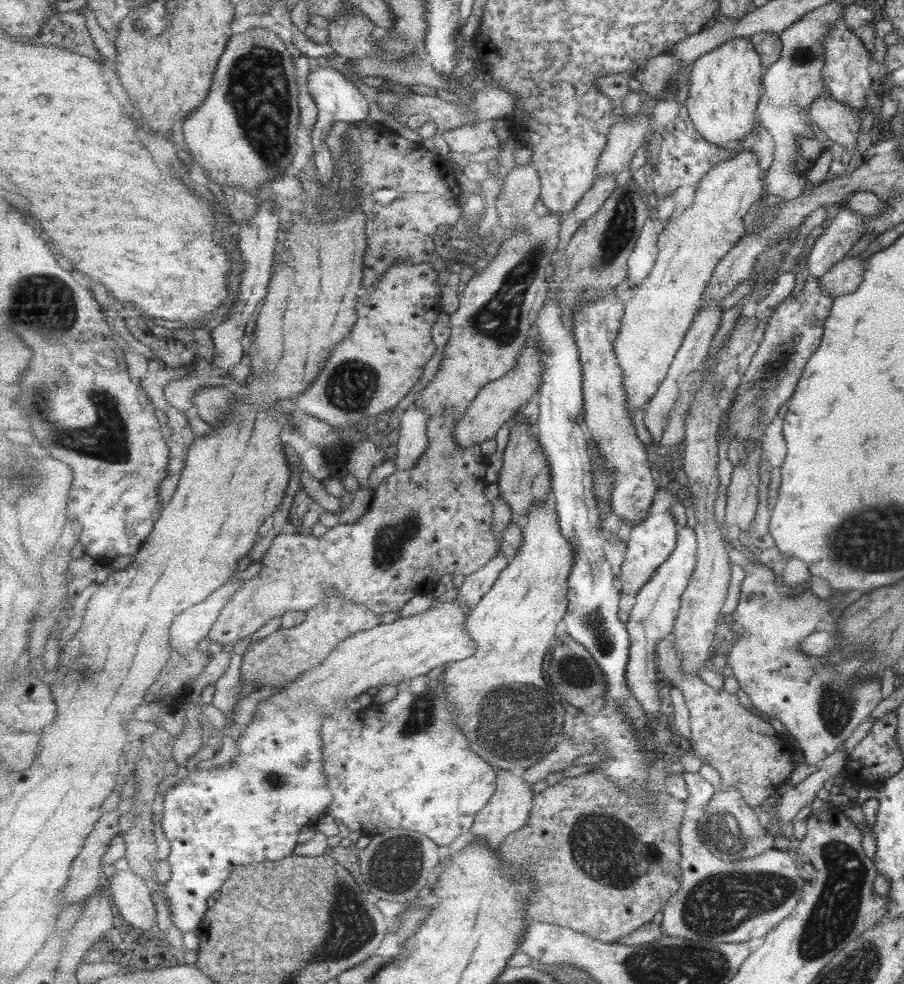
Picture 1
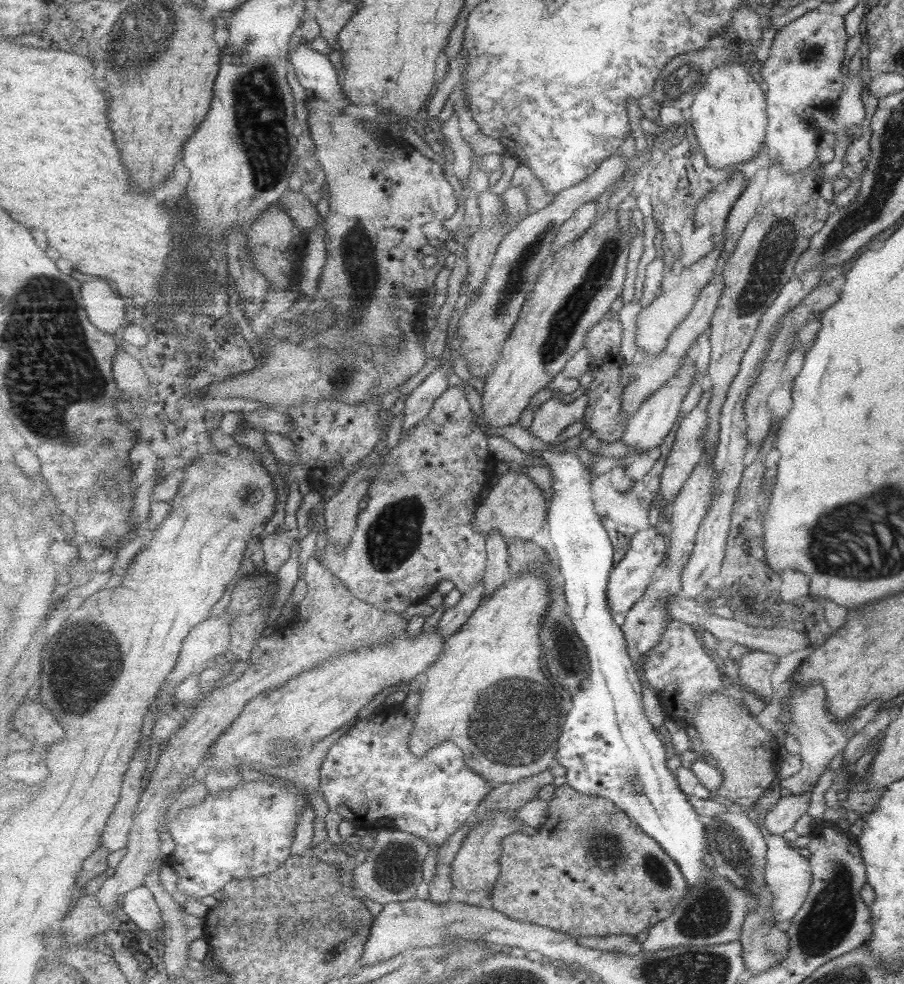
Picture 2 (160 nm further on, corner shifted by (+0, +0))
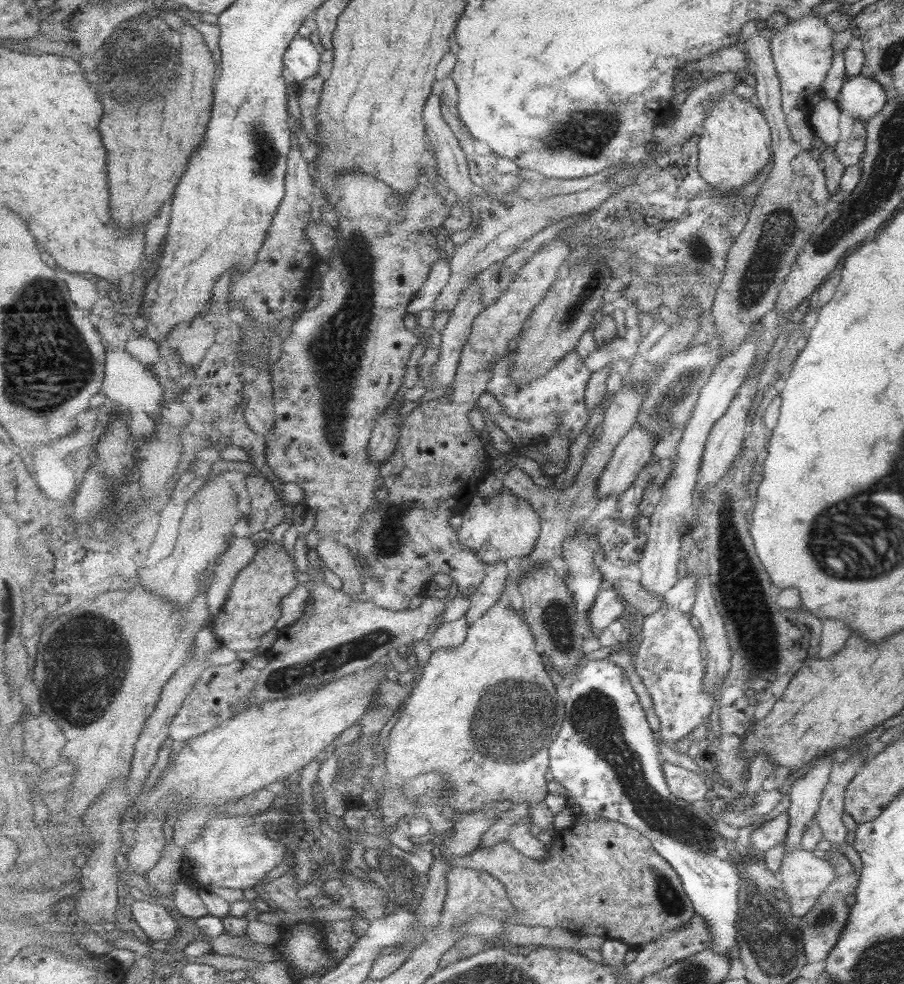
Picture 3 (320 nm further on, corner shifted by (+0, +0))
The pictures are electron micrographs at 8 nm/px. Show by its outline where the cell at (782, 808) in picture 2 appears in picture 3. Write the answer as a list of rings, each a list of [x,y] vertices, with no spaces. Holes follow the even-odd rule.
[[[785,811],[773,821],[764,823],[751,833],[748,850],[754,856],[764,857],[767,850],[784,843],[787,828],[789,828],[789,815]]]

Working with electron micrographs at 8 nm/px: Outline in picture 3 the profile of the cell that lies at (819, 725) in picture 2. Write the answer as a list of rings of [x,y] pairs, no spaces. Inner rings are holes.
[[[830,753],[817,757],[814,761],[814,767],[810,769],[803,777],[795,780],[789,787],[789,807],[787,815],[789,815],[789,828],[787,828],[784,838],[784,850],[791,852],[799,848],[799,838],[805,830],[805,824],[813,818],[821,790],[829,782],[827,776],[829,770],[833,767]]]

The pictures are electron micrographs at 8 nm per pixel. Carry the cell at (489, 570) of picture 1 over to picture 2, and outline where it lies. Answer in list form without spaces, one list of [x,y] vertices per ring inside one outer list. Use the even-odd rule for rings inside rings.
[[[482,580],[469,592],[462,593],[461,599],[455,606],[444,611],[437,626],[442,636],[446,638],[461,630],[461,627],[474,615],[482,603],[485,587],[484,580]]]

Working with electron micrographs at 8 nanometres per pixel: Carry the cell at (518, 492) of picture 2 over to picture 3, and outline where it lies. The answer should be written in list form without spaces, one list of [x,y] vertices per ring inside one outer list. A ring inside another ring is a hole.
[[[506,487],[488,501],[483,497],[473,497],[462,515],[462,544],[478,552],[488,566],[511,558],[527,557],[534,551],[542,531],[542,520],[534,506]]]

